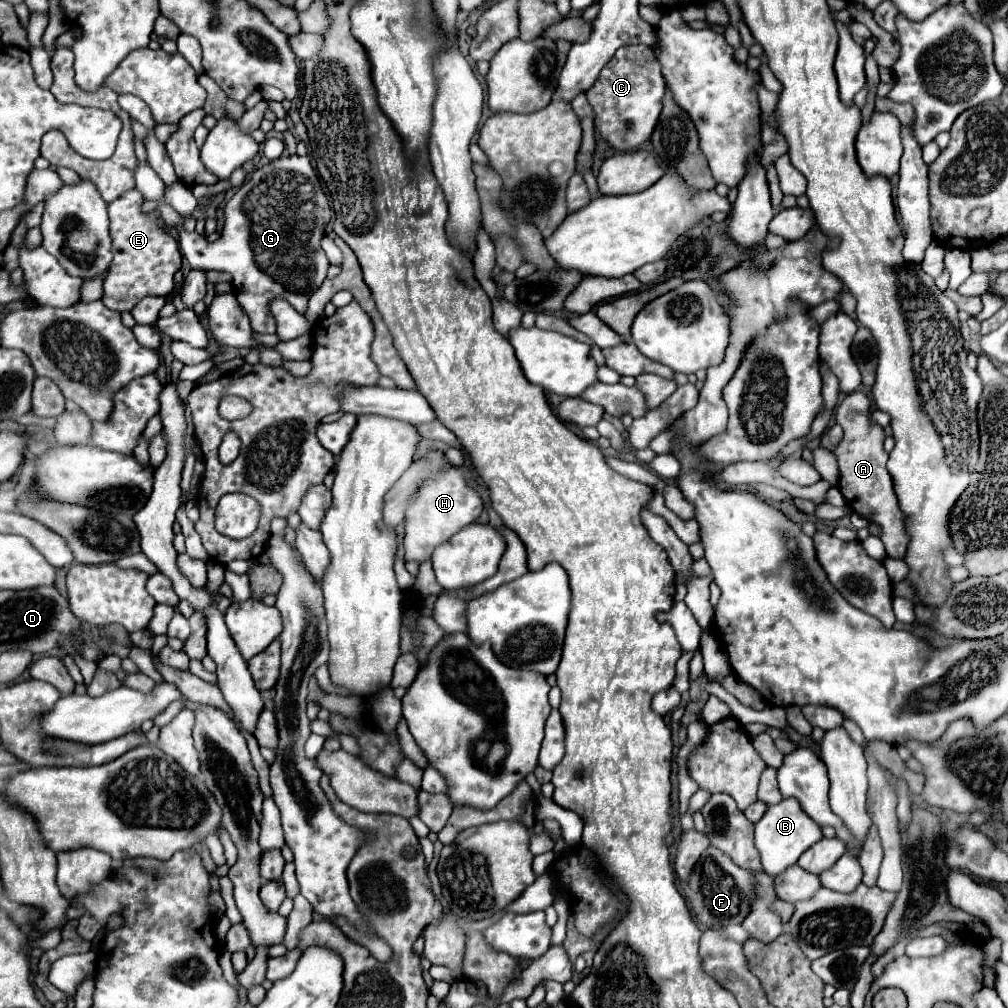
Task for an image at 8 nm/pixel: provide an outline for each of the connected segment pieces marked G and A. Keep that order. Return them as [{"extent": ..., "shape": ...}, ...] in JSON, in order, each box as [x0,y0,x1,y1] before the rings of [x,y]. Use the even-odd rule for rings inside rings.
[{"extent":[134,156,332,334],"shape":[[[282,156],[256,168],[250,174],[250,180],[244,182],[226,204],[222,238],[216,242],[202,242],[202,236],[184,230],[184,218],[164,202],[164,184],[150,166],[138,164],[134,178],[144,200],[158,202],[160,218],[178,232],[180,252],[192,268],[224,270],[234,276],[232,288],[250,318],[252,330],[260,334],[276,332],[276,320],[270,312],[270,302],[274,298],[284,298],[298,312],[306,312],[312,292],[324,282],[330,266],[320,248],[320,240],[324,238],[324,228],[332,216],[330,202],[320,186],[310,156]],[[248,194],[256,198],[245,200]]]},{"extent":[834,392,910,558],"shape":[[[864,392],[848,394],[838,406],[836,420],[844,430],[844,438],[834,450],[840,464],[840,490],[854,512],[882,526],[884,534],[880,536],[880,540],[886,546],[886,554],[890,558],[904,558],[910,542],[910,536],[906,532],[906,516],[900,512],[892,476],[888,474],[886,468],[888,454],[882,448],[886,438],[884,428],[874,424],[874,420],[870,420],[870,412],[872,412],[872,402]]]}]

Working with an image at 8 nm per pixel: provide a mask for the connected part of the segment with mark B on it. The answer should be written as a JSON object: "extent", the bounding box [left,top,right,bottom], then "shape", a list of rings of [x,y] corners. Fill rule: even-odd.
{"extent":[756,798,822,876],"shape":[[[784,798],[782,802],[768,806],[766,814],[756,824],[756,848],[760,850],[764,870],[772,876],[796,864],[800,854],[806,852],[818,840],[822,840],[822,828],[802,812],[802,806],[794,798]]]}

